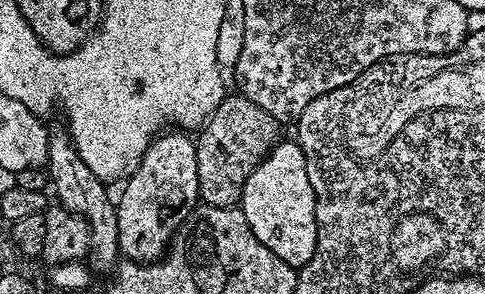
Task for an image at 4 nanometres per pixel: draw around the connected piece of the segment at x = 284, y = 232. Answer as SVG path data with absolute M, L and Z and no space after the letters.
M296 141L278 142L272 150L252 169L248 181L244 181L244 189L240 206L252 233L256 233L256 241L260 245L268 245L280 261L295 269L312 261L312 253L316 253L316 197L312 193L312 181L308 181L308 165L304 161L304 153Z

